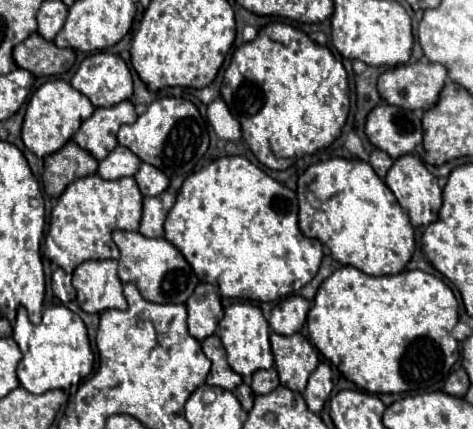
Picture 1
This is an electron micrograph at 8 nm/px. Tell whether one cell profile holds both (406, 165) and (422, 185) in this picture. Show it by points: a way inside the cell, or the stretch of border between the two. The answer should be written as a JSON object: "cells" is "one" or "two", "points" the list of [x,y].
{"cells":"one","points":[[413,175]]}

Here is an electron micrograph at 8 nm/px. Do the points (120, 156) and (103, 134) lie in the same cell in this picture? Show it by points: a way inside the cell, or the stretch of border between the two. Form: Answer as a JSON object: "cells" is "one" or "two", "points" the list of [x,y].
{"cells":"two","points":[[99,162],[105,159],[105,157],[107,157],[107,155],[109,155],[109,153],[113,151],[113,149],[115,149],[115,147],[118,144]]}

